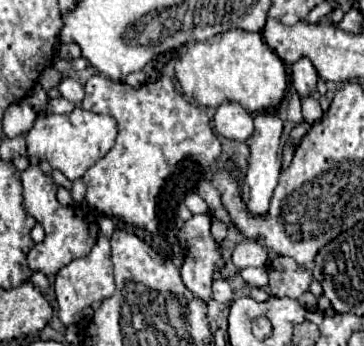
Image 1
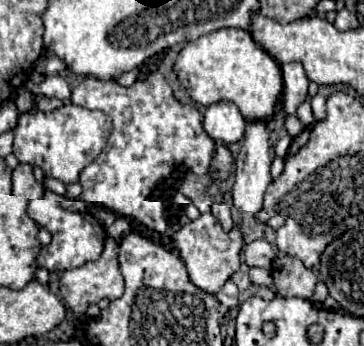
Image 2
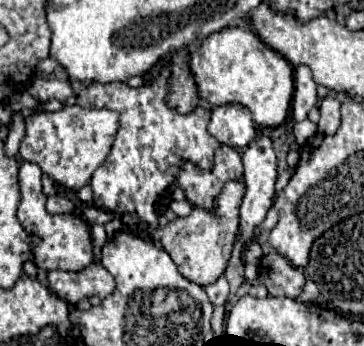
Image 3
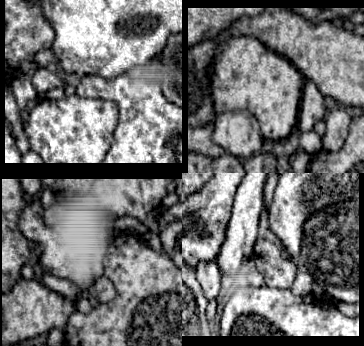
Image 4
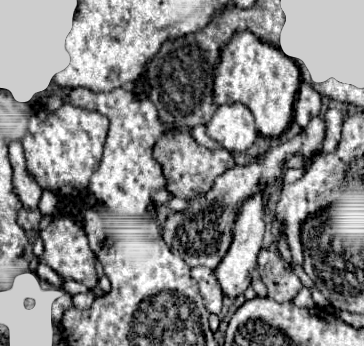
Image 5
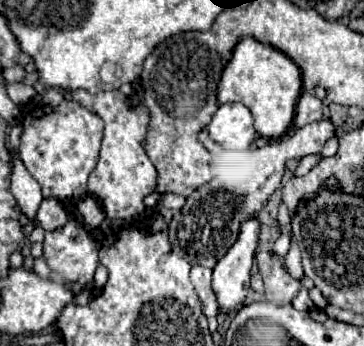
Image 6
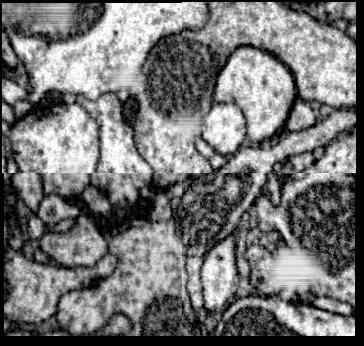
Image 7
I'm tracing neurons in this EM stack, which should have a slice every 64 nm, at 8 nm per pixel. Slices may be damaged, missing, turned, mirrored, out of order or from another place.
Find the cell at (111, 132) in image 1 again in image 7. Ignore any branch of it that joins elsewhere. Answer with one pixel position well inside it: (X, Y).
(57, 147)

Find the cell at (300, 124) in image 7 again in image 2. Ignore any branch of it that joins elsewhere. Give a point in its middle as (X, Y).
(296, 82)

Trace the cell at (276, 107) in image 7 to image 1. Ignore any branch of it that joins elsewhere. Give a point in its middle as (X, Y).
(236, 66)

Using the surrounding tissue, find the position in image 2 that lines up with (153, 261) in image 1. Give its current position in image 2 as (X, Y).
(162, 262)

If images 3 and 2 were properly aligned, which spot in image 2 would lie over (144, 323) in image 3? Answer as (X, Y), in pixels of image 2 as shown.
(153, 324)

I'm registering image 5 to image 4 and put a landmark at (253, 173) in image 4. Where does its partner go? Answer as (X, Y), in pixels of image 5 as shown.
(258, 184)

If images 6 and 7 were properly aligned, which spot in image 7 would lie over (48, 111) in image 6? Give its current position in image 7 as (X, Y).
(49, 114)

